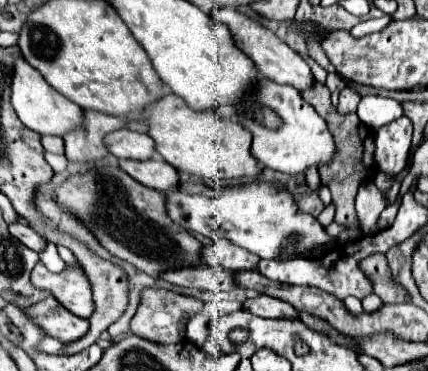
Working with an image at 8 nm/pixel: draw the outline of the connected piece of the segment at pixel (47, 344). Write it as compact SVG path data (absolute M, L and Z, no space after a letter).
M45 337L45 341L41 341L39 347L45 353L61 353L61 349L65 349L67 343L61 343L59 339L53 339L53 337Z

